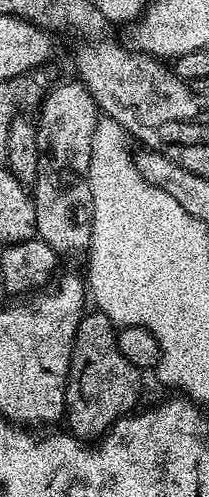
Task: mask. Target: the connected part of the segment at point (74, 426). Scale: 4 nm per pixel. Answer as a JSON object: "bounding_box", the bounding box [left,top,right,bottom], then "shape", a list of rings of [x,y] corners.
{"bounding_box":[66,313,143,440],"shape":[[[83,313],[76,328],[74,351],[66,381],[66,413],[69,433],[79,440],[97,440],[139,405],[143,371],[131,364],[118,347],[118,330],[108,316]]]}

